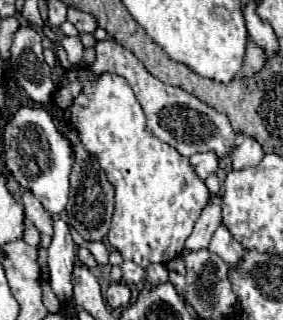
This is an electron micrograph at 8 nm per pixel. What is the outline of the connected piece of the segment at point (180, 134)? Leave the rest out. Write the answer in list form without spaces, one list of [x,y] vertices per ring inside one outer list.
[[[113,38],[97,42],[95,50],[97,50],[97,58],[93,62],[93,72],[97,72],[97,74],[99,72],[115,72],[115,74],[127,78],[127,82],[131,84],[131,88],[147,116],[147,130],[151,130],[157,138],[171,144],[183,156],[193,156],[197,152],[215,150],[217,156],[223,158],[225,154],[231,152],[231,148],[235,146],[235,132],[229,124],[229,118],[225,118],[225,114],[219,114],[217,110],[213,110],[211,106],[207,106],[205,102],[195,98],[193,94],[187,94],[181,88],[175,88],[175,86],[169,86],[169,84],[157,80],[153,74],[149,74],[145,70],[145,66],[135,58],[133,52],[125,50]]]

